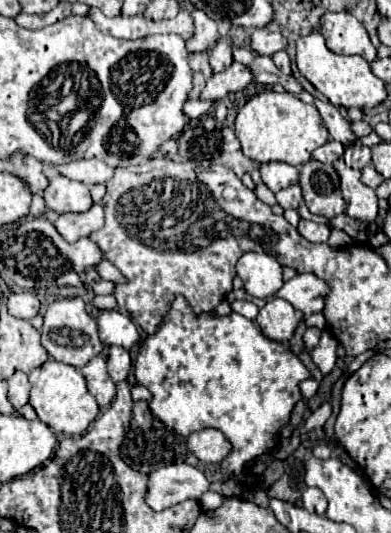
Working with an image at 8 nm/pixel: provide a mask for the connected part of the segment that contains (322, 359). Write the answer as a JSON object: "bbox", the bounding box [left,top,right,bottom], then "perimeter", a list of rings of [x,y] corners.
{"bbox":[311,331,339,375],"perimeter":[[[323,331],[319,345],[311,351],[313,363],[321,369],[321,373],[323,373],[323,375],[331,373],[331,369],[335,367],[335,361],[337,361],[337,355],[335,355],[337,345],[339,345],[339,343],[337,343],[337,339],[335,339],[329,331]]]}

